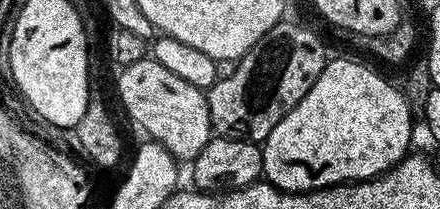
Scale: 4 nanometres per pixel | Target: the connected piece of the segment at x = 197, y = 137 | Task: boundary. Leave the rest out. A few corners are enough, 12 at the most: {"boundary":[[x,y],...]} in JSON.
{"boundary":[[152,58],[120,69],[126,114],[174,160],[213,139],[209,97]]}

